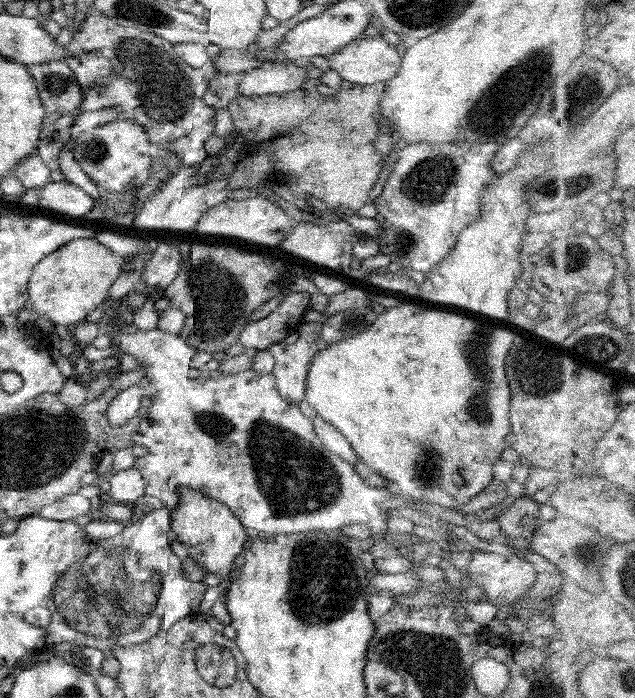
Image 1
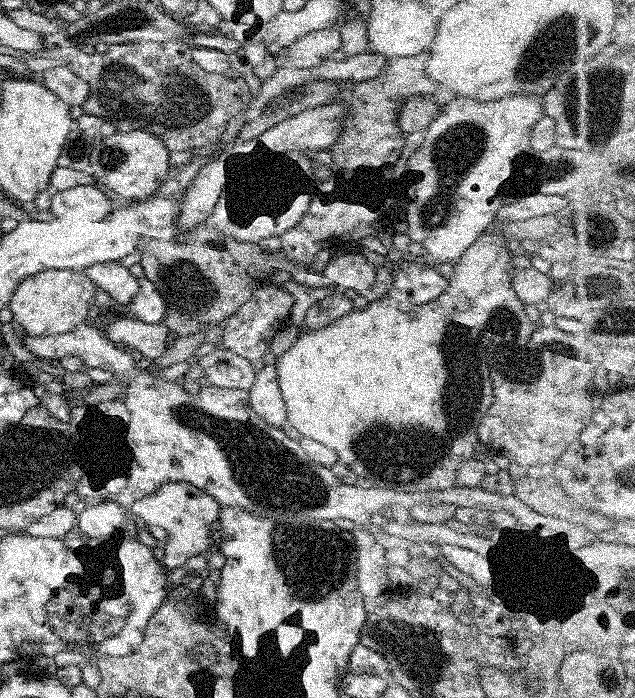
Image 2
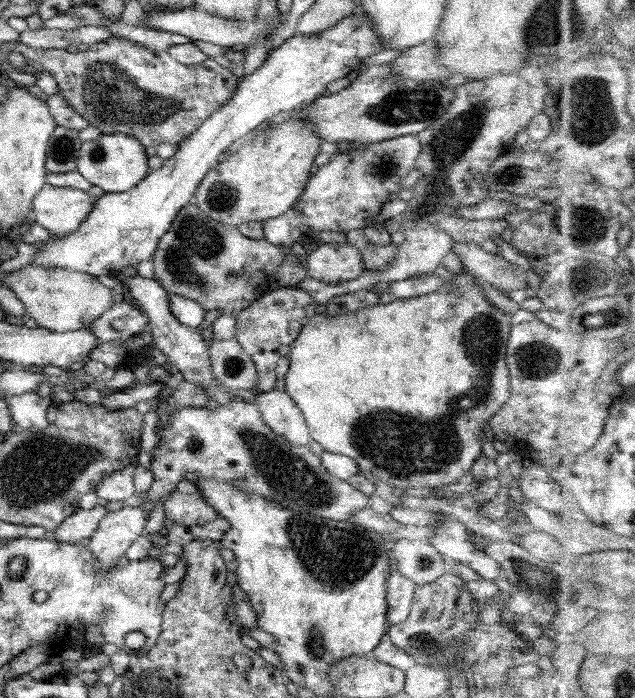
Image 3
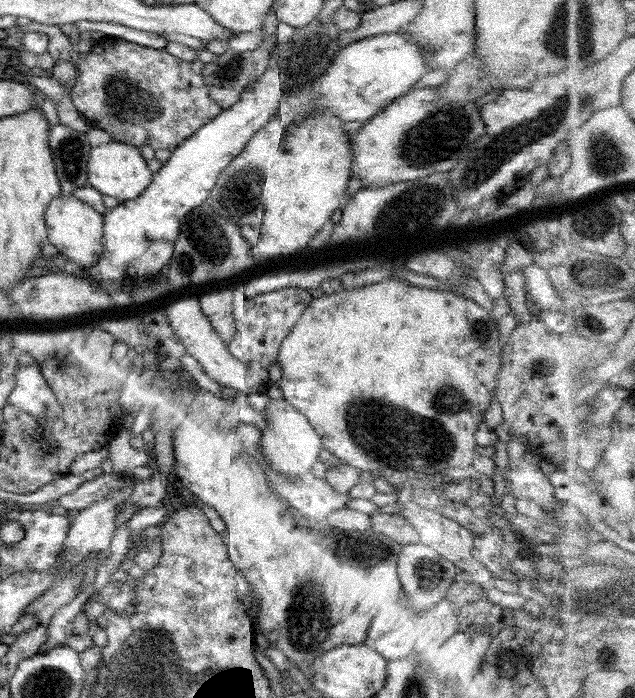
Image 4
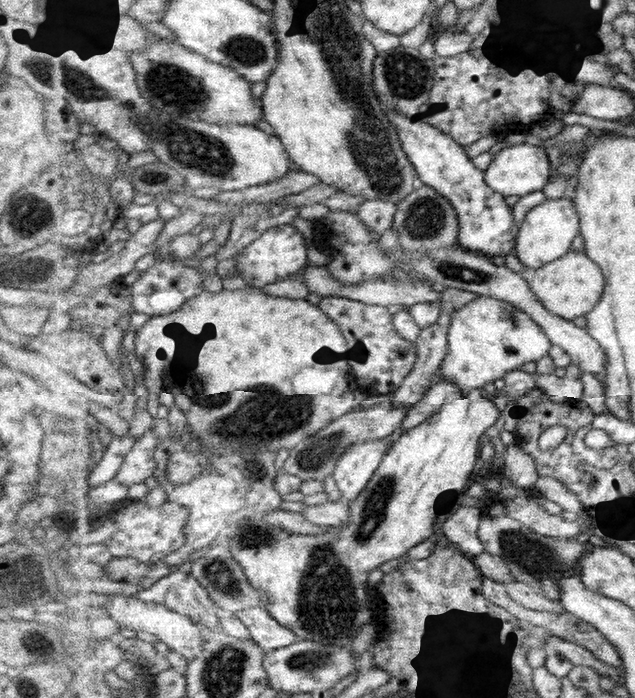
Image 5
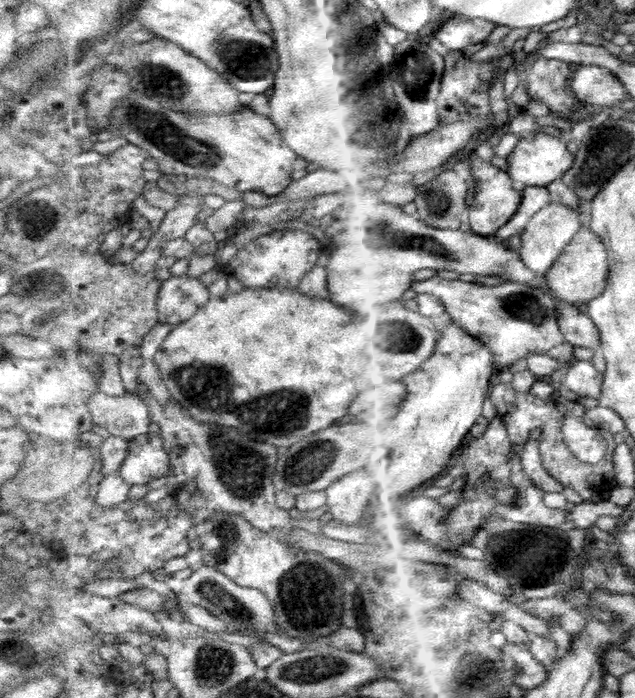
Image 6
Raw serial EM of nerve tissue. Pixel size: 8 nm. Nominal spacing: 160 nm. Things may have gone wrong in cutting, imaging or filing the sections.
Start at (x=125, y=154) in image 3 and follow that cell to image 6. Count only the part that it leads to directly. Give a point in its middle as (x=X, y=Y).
(x=538, y=160)

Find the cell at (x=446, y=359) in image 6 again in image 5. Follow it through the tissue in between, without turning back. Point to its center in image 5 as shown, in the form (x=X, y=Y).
(x=318, y=584)

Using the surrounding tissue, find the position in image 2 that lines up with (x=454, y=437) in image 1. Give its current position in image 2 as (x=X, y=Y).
(x=433, y=441)

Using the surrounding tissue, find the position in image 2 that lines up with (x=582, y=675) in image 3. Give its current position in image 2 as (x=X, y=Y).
(x=565, y=671)

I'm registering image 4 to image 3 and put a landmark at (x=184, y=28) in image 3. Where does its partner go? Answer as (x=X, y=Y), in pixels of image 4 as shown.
(x=192, y=30)

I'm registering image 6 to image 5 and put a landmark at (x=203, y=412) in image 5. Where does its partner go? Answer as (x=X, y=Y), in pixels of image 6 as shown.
(x=192, y=422)

